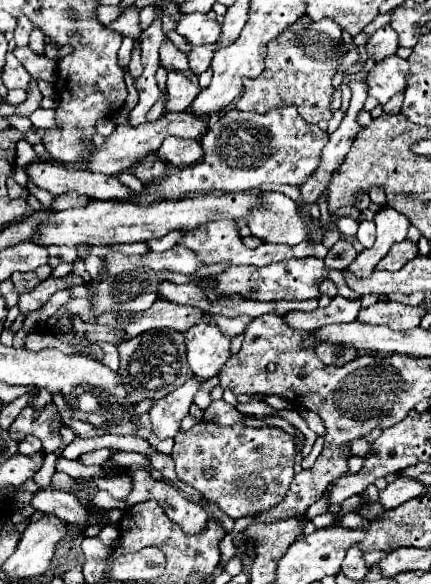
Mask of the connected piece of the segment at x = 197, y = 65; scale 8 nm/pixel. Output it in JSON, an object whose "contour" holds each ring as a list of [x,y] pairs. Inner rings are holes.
{"contour":[[[216,45],[194,47],[192,53],[188,55],[188,59],[190,59],[190,69],[192,69],[196,75],[204,73],[204,71],[210,67],[210,61],[212,61],[214,53],[216,53]]]}

